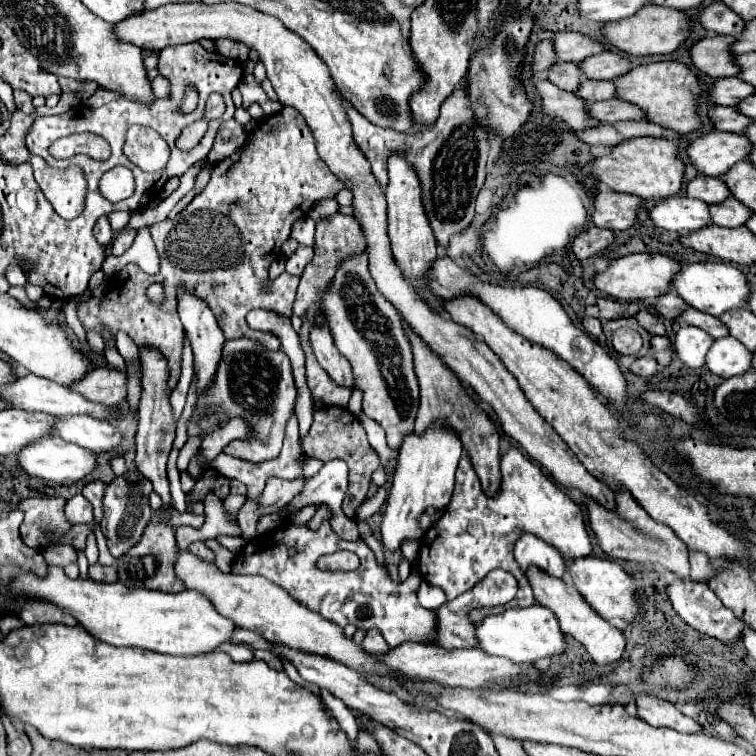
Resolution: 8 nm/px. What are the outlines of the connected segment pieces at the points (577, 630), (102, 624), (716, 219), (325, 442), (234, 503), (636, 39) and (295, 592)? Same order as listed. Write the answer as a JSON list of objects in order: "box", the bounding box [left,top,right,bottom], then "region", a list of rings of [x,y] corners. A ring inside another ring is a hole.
[{"box":[527,567,625,665],"region":[[[535,567],[527,571],[527,579],[529,579],[531,587],[533,587],[537,603],[547,607],[547,609],[551,609],[557,615],[563,633],[575,637],[587,649],[587,653],[591,655],[593,663],[607,665],[607,663],[619,661],[623,657],[623,651],[625,651],[625,637],[623,637],[623,633],[617,627],[613,627],[609,621],[603,621],[601,615],[597,615],[591,609],[591,605],[581,597],[581,593],[577,593],[577,589],[567,587],[563,583],[563,579],[549,577],[547,573],[543,573],[543,571],[535,569]]]},{"box":[11,567,237,657],"region":[[[49,567],[47,577],[43,579],[33,573],[21,573],[19,577],[13,579],[11,591],[19,593],[21,597],[37,597],[37,599],[55,603],[57,607],[77,617],[79,625],[83,625],[93,637],[115,647],[141,647],[155,653],[193,657],[193,655],[205,655],[205,653],[217,651],[219,645],[231,641],[231,635],[237,629],[237,625],[231,619],[217,613],[215,605],[197,591],[185,589],[181,593],[163,593],[163,591],[151,591],[151,589],[129,589],[121,585],[121,581],[117,583],[95,583],[91,579],[71,581],[61,567]]]},{"box":[709,197,753,227],"region":[[[733,197],[709,205],[709,215],[711,215],[711,223],[719,225],[719,227],[741,227],[745,225],[745,221],[753,215],[745,205],[737,203]]]},{"box":[301,405,379,519],"region":[[[335,405],[315,411],[313,425],[311,425],[309,433],[305,437],[301,437],[301,449],[305,455],[315,457],[323,463],[333,461],[333,459],[345,459],[345,463],[349,467],[349,487],[347,487],[347,493],[343,499],[343,513],[349,519],[355,519],[357,507],[367,497],[367,491],[371,485],[371,473],[379,467],[379,457],[371,449],[365,429],[361,427],[359,419],[351,411],[347,411],[345,407],[335,407]]]},{"box":[223,495,245,517],"region":[[[229,495],[225,501],[223,501],[223,505],[225,505],[225,509],[227,509],[227,513],[231,513],[233,517],[237,517],[237,511],[241,509],[241,505],[245,503],[245,497],[243,495]]]},{"box":[601,5,689,57],"region":[[[645,5],[645,9],[639,9],[633,17],[605,23],[601,29],[603,39],[607,39],[609,45],[613,45],[617,51],[643,57],[643,55],[665,55],[673,53],[689,35],[689,19],[677,11],[677,9],[665,9],[659,5]]]},{"box":[231,521,437,647],"region":[[[323,521],[317,531],[311,531],[305,525],[285,523],[265,539],[257,539],[253,545],[257,549],[243,549],[237,565],[233,565],[231,573],[237,575],[261,575],[275,585],[283,587],[295,601],[305,605],[307,609],[327,617],[339,627],[355,625],[359,629],[377,627],[389,647],[399,647],[407,641],[413,643],[435,643],[437,639],[437,615],[435,611],[423,609],[417,601],[417,589],[421,585],[421,577],[409,577],[403,583],[393,583],[387,569],[381,567],[373,555],[373,551],[361,541],[343,541],[331,529],[329,521]],[[295,547],[297,555],[289,557],[289,549]],[[339,549],[347,549],[359,557],[359,567],[349,573],[323,573],[317,569],[317,559],[327,553],[335,553]]]}]

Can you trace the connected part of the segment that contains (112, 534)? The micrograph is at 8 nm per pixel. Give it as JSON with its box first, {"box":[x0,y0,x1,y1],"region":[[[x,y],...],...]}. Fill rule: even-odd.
{"box":[101,471,153,559],"region":[[[131,471],[123,477],[117,477],[107,485],[105,499],[103,499],[105,517],[101,521],[101,531],[107,539],[107,547],[109,547],[111,555],[115,559],[123,557],[141,539],[143,529],[147,527],[147,523],[151,519],[151,507],[149,507],[149,493],[151,491],[153,491],[151,483],[139,471]]]}

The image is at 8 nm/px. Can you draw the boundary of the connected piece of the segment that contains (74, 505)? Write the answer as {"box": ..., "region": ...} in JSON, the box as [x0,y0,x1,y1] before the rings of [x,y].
{"box":[65,493,93,523],"region":[[[79,493],[71,497],[65,505],[65,517],[71,523],[93,523],[93,507],[91,503]]]}

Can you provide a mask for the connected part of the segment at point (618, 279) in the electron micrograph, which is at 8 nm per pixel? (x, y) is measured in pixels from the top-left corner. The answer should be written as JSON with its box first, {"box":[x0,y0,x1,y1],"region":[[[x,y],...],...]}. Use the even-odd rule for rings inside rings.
{"box":[593,253,681,303],"region":[[[637,253],[637,255],[627,255],[627,257],[611,261],[605,271],[599,271],[593,277],[593,285],[617,301],[627,301],[627,303],[629,301],[649,301],[651,303],[661,293],[667,293],[673,277],[679,273],[679,269],[681,269],[681,265],[667,255]]]}

